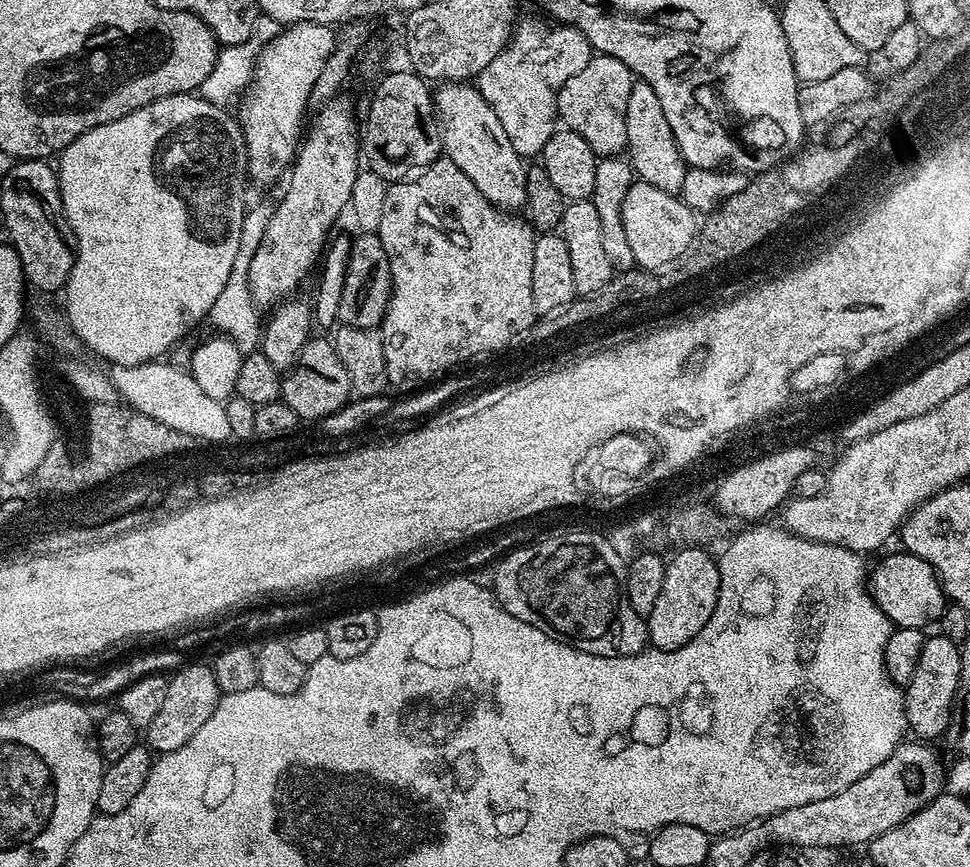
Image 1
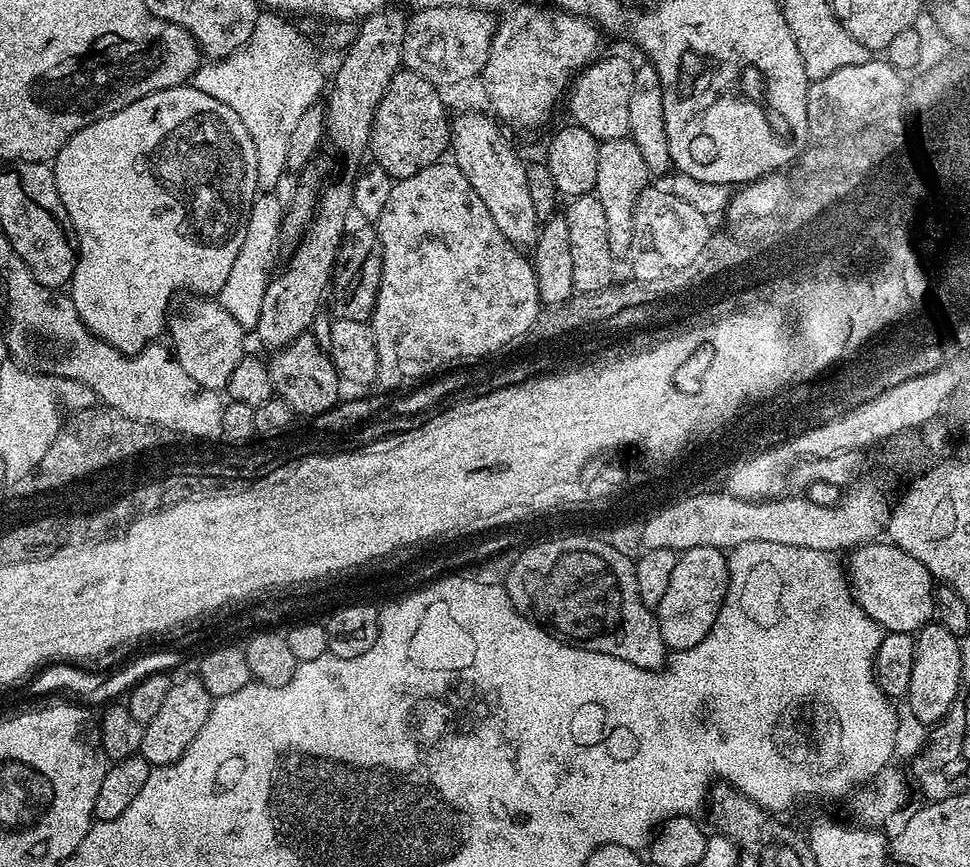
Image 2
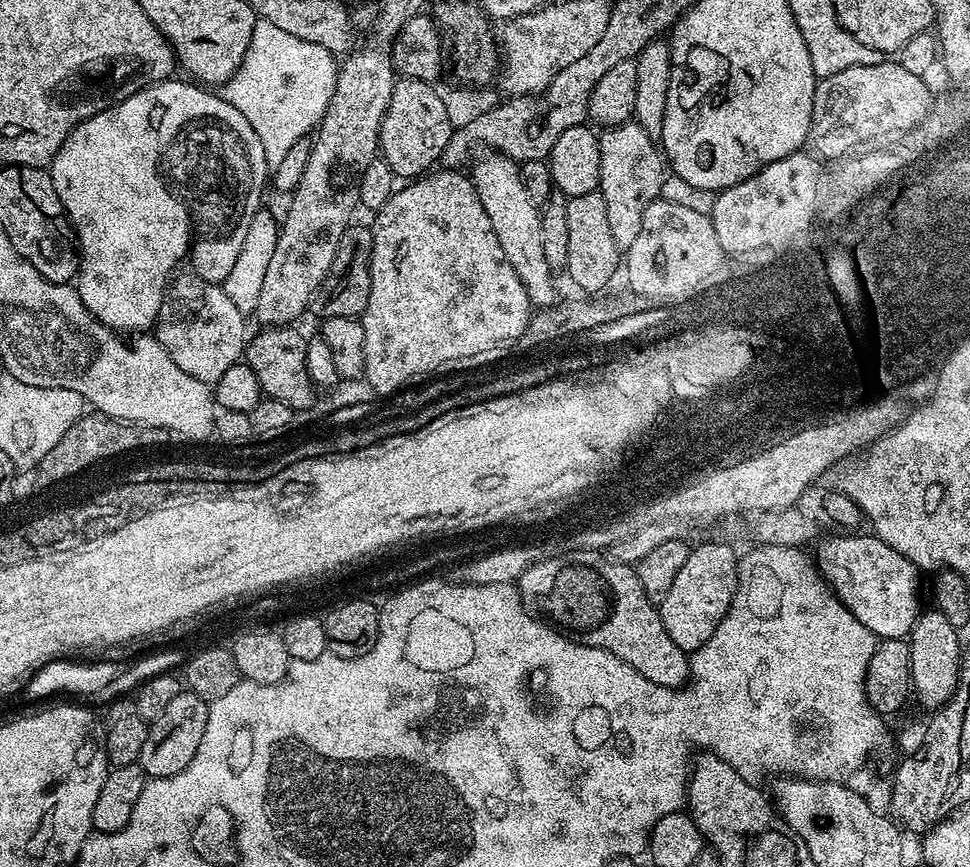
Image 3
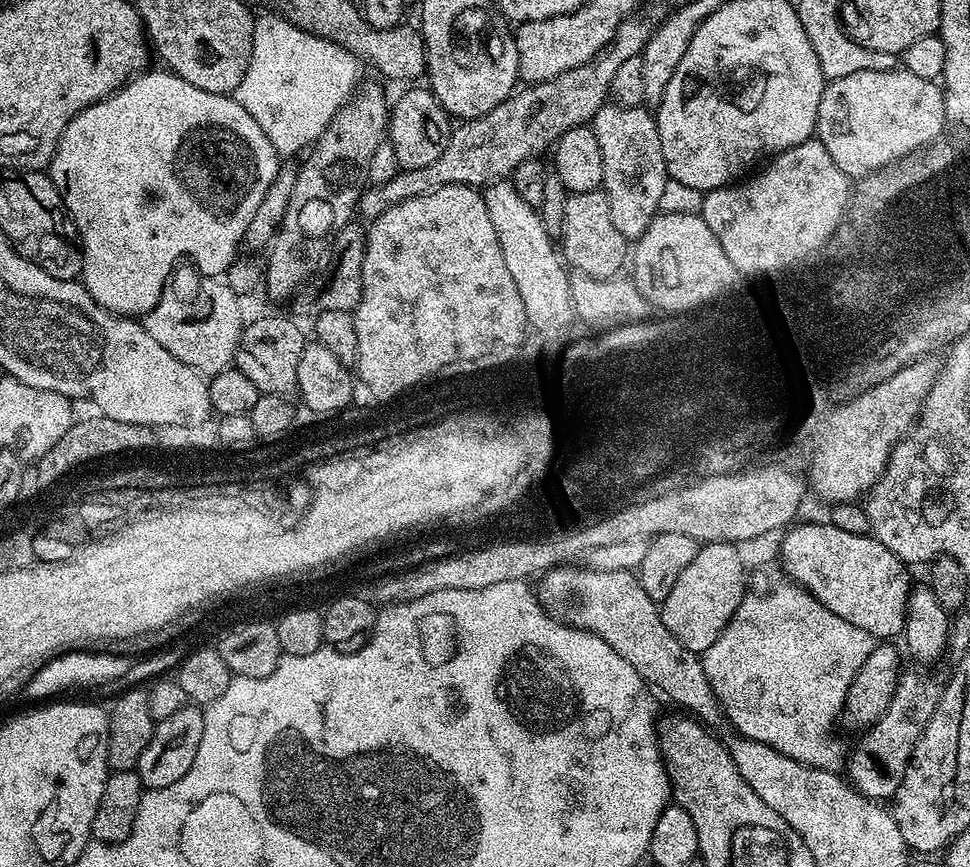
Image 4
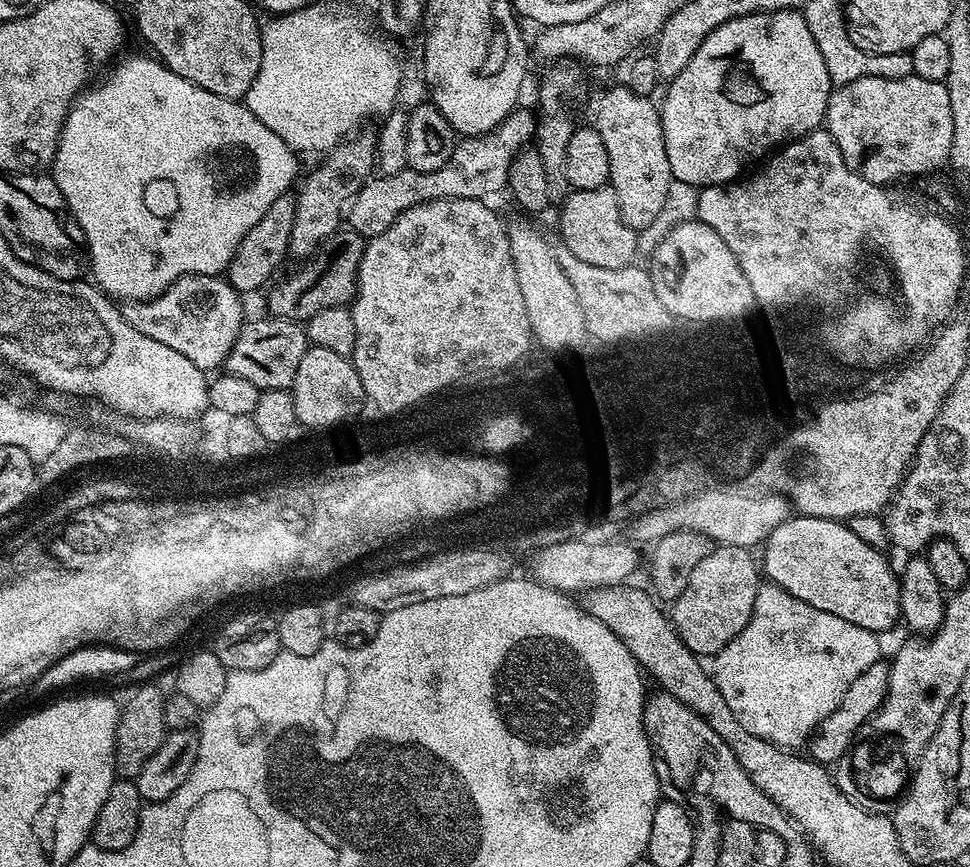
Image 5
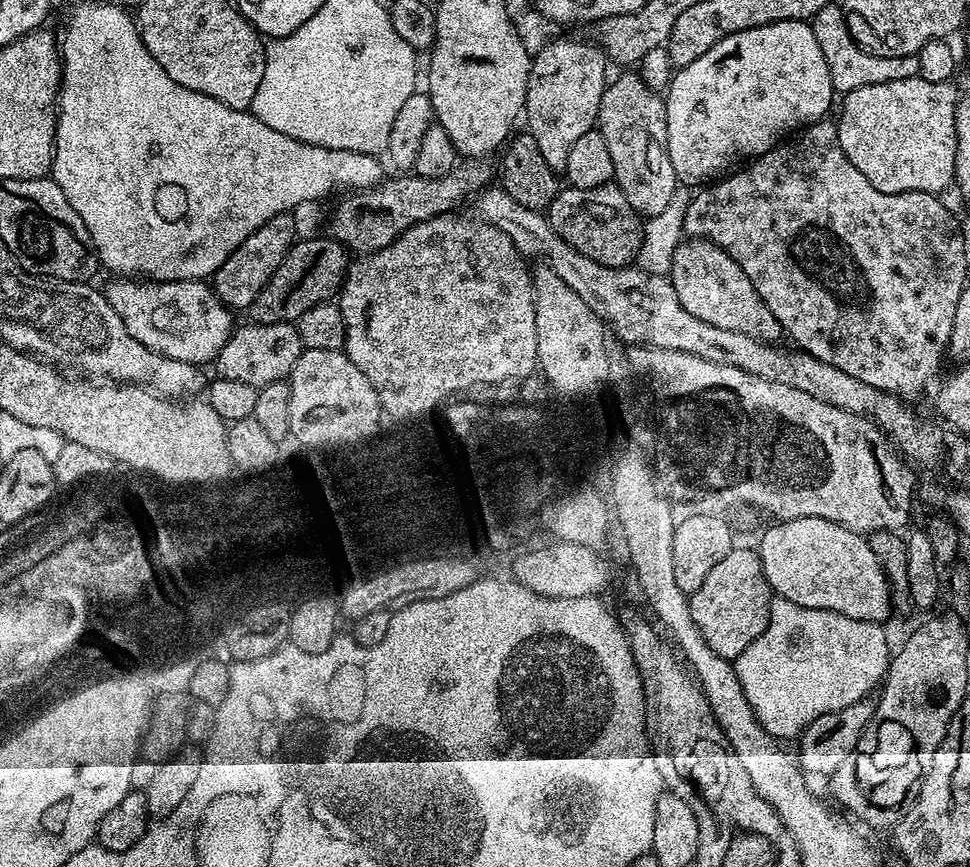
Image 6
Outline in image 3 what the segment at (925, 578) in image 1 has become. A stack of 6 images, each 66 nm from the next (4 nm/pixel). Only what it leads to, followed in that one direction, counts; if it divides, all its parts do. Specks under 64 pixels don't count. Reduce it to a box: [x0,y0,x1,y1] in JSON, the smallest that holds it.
[814,534,922,640]

